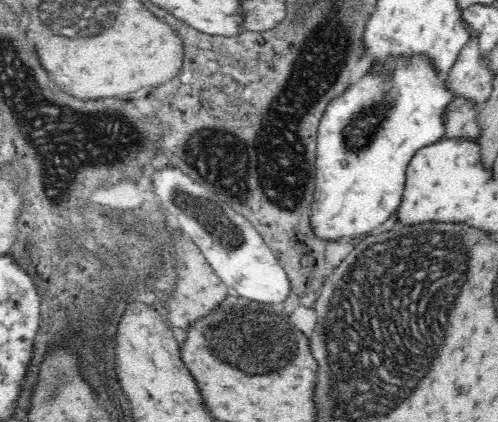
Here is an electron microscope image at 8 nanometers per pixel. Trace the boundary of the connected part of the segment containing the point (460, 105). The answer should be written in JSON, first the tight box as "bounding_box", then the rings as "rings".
{"bounding_box":[446,98,482,138],"rings":[[[456,98],[446,110],[446,138],[480,138],[482,134],[482,104],[466,98]]]}

